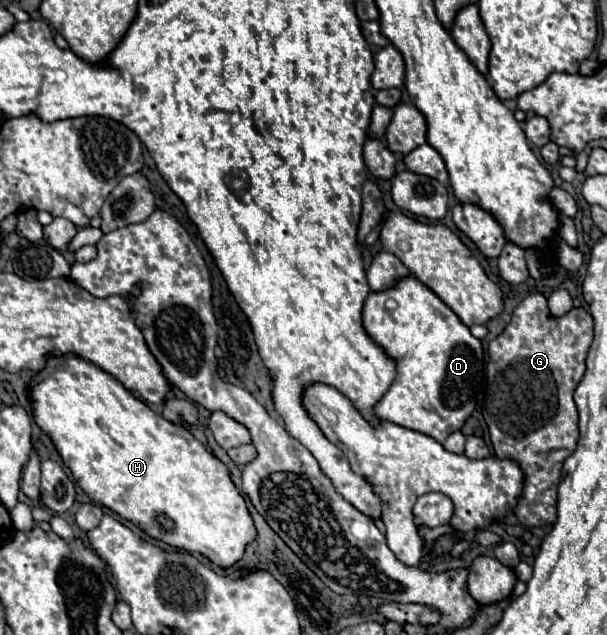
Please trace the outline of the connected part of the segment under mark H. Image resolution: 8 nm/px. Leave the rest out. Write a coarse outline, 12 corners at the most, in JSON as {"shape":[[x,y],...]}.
{"shape":[[77,356],[33,378],[83,492],[221,568],[257,538],[227,466]]}

